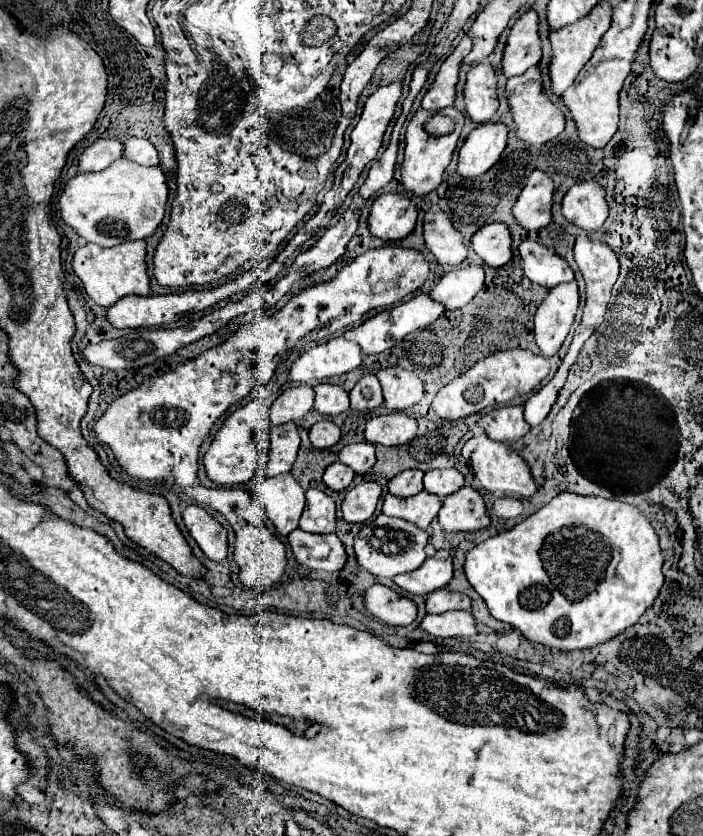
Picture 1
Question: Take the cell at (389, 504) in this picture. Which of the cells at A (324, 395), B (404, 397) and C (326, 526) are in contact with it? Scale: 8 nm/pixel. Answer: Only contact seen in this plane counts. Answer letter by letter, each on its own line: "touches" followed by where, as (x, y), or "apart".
A: apart
B: apart
C: apart

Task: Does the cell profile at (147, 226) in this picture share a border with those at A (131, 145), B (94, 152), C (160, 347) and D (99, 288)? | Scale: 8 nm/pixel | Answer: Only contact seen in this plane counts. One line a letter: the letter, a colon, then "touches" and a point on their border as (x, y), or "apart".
A: touches (138, 162)
B: touches (101, 170)
C: apart
D: touches (112, 246)

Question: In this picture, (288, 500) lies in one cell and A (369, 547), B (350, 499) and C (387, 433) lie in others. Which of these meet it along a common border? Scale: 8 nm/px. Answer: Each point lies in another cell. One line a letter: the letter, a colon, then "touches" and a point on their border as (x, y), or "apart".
A: apart
B: apart
C: apart

